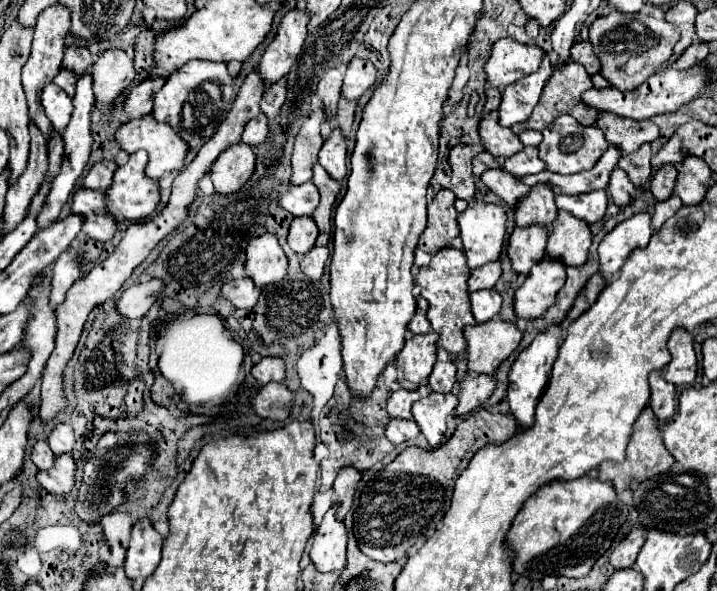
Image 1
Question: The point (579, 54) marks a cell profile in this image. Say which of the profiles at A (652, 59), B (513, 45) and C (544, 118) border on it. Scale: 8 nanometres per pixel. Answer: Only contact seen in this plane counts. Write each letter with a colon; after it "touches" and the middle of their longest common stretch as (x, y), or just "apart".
A: touches (595, 55)
B: apart
C: touches (581, 65)

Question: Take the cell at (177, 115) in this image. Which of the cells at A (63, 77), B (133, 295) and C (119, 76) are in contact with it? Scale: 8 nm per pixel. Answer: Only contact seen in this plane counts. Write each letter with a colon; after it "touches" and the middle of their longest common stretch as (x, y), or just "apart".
A: apart
B: apart
C: apart

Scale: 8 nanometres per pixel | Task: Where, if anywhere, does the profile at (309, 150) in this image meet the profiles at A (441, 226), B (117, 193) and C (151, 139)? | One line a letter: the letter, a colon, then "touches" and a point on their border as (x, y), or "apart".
A: apart
B: apart
C: apart

